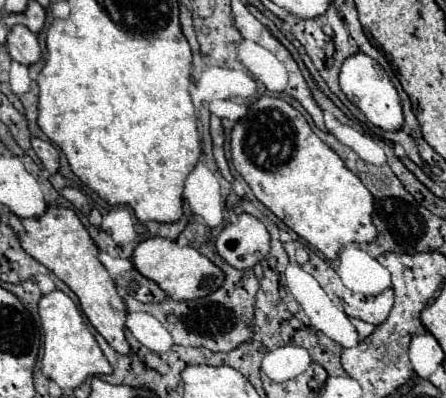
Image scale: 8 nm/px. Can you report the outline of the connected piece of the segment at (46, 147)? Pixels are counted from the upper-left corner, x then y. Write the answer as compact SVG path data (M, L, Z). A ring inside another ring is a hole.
M32 138L32 148L38 154L38 158L42 160L44 168L50 174L56 174L58 172L58 150L50 142L40 140L40 138Z

